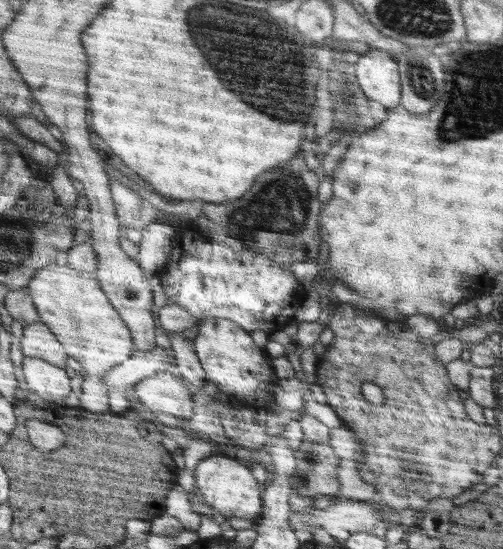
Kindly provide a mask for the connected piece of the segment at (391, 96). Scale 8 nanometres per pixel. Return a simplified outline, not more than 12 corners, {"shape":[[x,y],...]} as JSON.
{"shape":[[371,48],[353,65],[363,93],[385,108],[399,105],[399,63]]}

